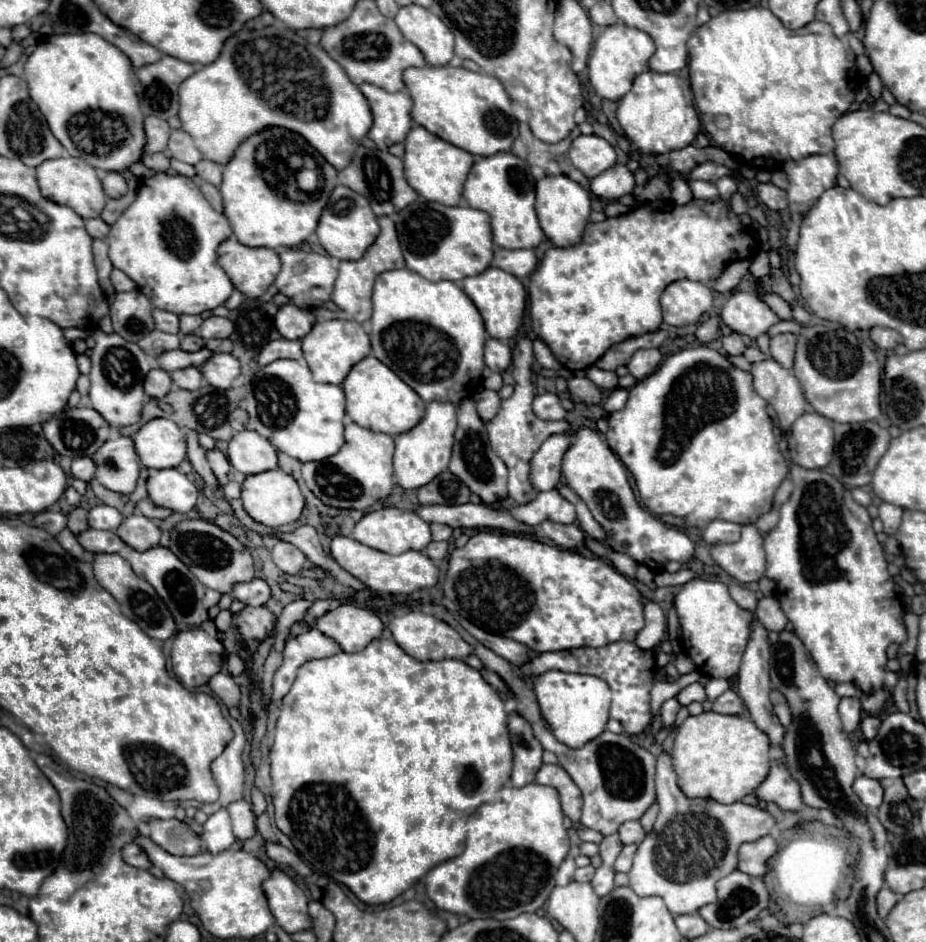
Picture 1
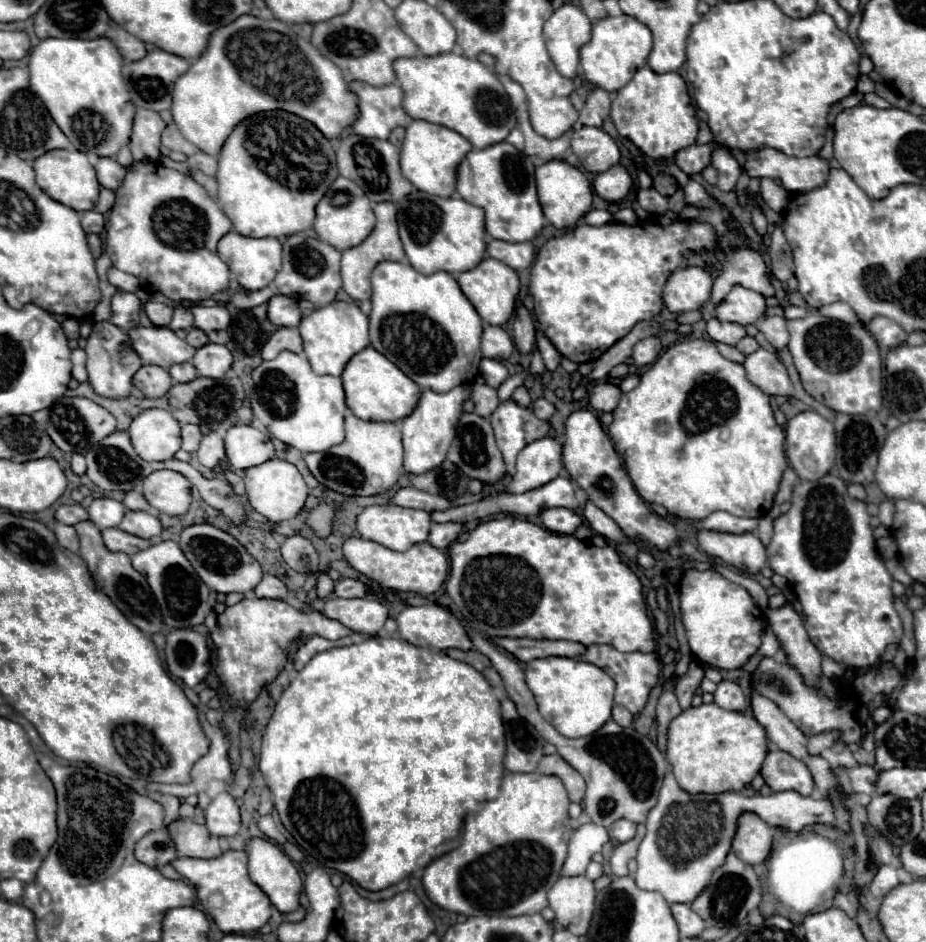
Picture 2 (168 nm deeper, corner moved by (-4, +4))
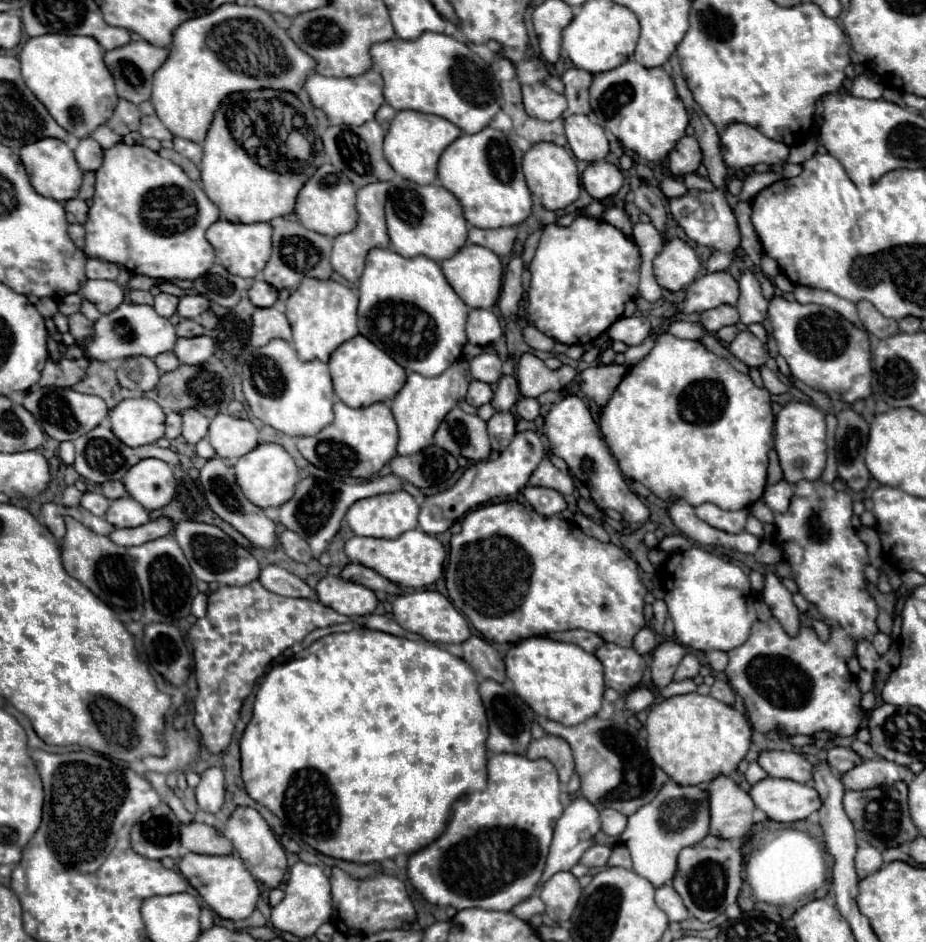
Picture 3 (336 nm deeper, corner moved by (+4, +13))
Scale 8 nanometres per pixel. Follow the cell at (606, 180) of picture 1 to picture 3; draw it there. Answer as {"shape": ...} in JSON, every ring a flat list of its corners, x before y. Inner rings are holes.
{"shape":[[589,163,589,167,583,171,581,175,581,183,585,187,585,191,593,197,593,199,605,199,615,195,621,185,623,185,623,175,621,171,611,165,611,163]]}

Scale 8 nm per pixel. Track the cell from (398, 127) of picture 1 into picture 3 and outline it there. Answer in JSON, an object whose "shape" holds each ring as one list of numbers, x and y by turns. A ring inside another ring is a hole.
{"shape":[[369,69,357,77,323,77,311,73,303,85,315,109,323,111,329,119,329,125,363,125,375,119,375,111,385,103,383,99,383,81,379,71]]}

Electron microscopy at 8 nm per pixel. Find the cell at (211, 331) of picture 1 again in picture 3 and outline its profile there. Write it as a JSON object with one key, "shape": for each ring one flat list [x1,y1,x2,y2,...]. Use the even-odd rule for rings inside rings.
{"shape":[[183,295,183,297,179,297,177,313,183,319,195,319,201,313,205,313,207,309,209,309,209,301,201,295]]}

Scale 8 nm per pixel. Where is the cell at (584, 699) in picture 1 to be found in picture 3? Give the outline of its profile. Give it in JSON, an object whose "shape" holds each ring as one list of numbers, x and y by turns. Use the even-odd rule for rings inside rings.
{"shape":[[551,637,523,639,523,641,509,647,509,651,505,655,505,671,507,671,507,677,513,683,515,695,519,695,537,715,541,715,549,721,557,721,561,725,573,727,573,725,579,725,585,719,597,715,597,711,601,709,603,689,605,689,605,685,603,685,603,665,597,661,597,657,593,653,583,651,579,645,565,643,565,641,555,641]]}

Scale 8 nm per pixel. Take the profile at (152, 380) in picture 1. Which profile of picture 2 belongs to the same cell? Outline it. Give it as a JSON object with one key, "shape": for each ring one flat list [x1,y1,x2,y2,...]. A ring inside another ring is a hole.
{"shape":[[141,366,139,372,133,376,133,384,147,396,147,398,161,398,171,386,173,380,169,378,169,372,161,366]]}

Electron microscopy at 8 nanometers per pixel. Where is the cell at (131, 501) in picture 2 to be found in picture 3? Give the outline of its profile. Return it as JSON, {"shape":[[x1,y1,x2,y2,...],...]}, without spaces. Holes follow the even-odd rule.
{"shape":[[105,481,101,485,101,491,103,491,103,495,107,499,119,499,119,497,127,495,127,491,125,491,125,487,123,487,121,481]]}

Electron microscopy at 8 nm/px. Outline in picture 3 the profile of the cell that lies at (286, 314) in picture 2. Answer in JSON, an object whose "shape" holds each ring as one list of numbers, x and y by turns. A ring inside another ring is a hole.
{"shape":[[253,281,249,287,249,301,255,307,271,307,277,301,277,289,273,289,265,281]]}

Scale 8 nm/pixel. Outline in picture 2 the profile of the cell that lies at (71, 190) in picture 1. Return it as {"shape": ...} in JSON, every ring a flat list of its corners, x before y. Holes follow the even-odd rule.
{"shape":[[51,150,49,154,43,154,33,162,33,168,37,172,37,184,45,194,49,194,53,200,77,210,93,210,99,198,101,184,97,182,97,174,93,170,93,164,89,162,87,154,79,150]]}

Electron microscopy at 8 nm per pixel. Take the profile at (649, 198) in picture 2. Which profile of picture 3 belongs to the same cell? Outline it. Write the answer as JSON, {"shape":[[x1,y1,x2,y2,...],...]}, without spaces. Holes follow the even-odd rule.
{"shape":[[649,185,637,187,637,189,633,191,631,201,633,201,633,205,635,205,641,213,649,215,651,223,655,225,655,229,657,229,659,233,665,233,665,229,667,229,667,211,665,211,665,205,663,205,661,197,657,195,657,191,655,191,653,187,649,187]]}

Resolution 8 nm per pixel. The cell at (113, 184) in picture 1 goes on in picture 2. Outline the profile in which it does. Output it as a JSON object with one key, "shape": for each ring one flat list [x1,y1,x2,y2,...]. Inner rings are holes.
{"shape":[[99,158,97,166,97,178,99,178,99,184,103,188,109,188,109,190,117,190,117,186,121,186,121,182,125,180,125,168,115,162,113,158]]}

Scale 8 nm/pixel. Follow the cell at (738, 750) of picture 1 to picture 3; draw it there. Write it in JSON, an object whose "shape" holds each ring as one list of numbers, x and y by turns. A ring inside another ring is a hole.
{"shape":[[685,693,663,699,651,707,645,729,653,763,679,785,709,783,717,775,733,773,751,747,751,725,743,713,711,695]]}

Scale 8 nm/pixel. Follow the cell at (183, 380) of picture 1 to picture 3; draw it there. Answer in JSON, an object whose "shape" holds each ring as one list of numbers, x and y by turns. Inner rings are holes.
{"shape":[[161,353,155,357,155,363,159,367,159,371,167,373,167,371,173,371,179,367,179,359,173,355,173,353]]}

